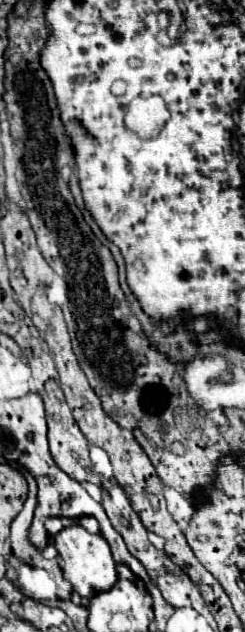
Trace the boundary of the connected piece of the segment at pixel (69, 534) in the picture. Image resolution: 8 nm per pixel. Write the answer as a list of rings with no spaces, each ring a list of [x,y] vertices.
[[[73,524],[63,528],[55,538],[53,544],[59,552],[61,558],[61,570],[65,580],[73,584],[73,590],[79,596],[91,598],[91,594],[97,594],[99,590],[109,590],[117,582],[117,570],[115,570],[115,560],[111,556],[109,544],[101,534],[91,534],[83,526]]]

